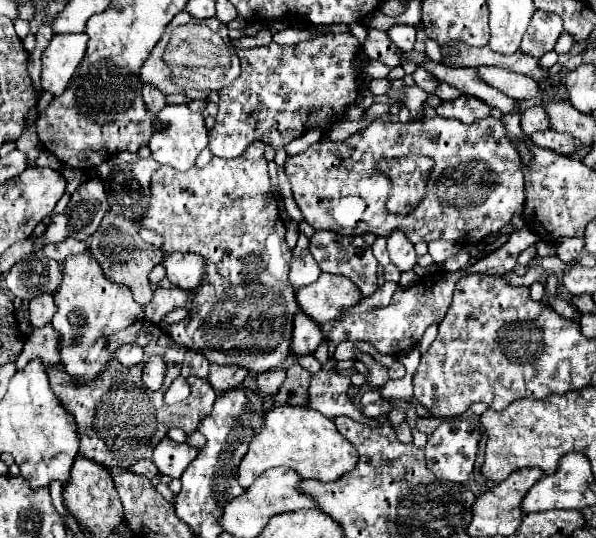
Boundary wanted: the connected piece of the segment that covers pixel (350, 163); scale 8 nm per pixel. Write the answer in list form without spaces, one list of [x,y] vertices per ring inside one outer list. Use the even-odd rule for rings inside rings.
[[[439,115],[419,117],[407,123],[375,119],[363,131],[353,133],[341,143],[323,137],[307,151],[287,157],[285,171],[303,217],[315,229],[331,229],[347,235],[369,231],[389,237],[391,231],[401,229],[411,243],[447,239],[473,245],[505,227],[513,213],[521,213],[525,203],[519,151],[505,135],[503,121],[495,117],[471,125]],[[409,153],[431,157],[435,167],[425,199],[413,213],[397,215],[385,205],[389,177],[379,169],[379,161]]]

